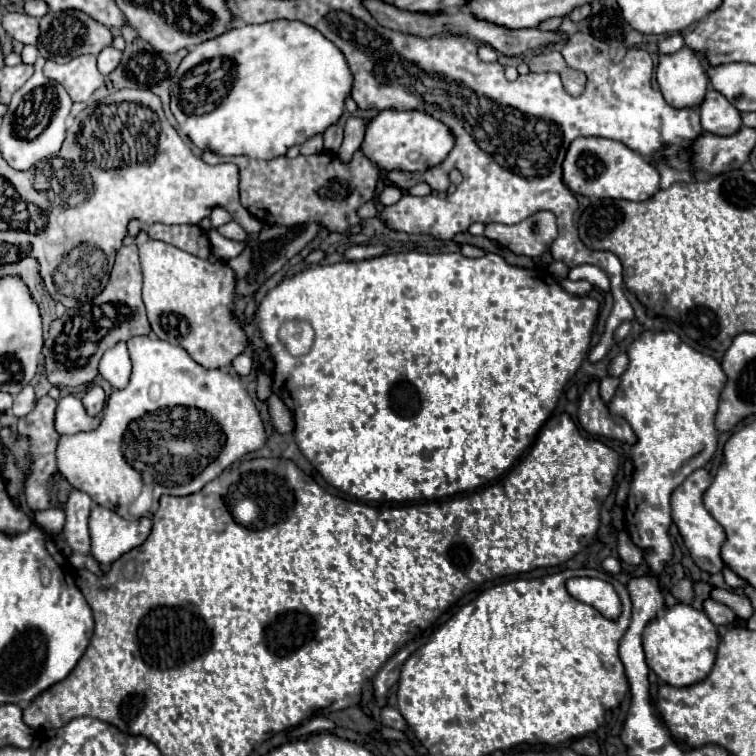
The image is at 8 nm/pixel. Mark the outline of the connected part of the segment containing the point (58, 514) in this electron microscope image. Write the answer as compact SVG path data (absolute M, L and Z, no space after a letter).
M57 508L39 510L39 512L33 512L33 518L35 518L35 522L41 524L47 532L61 534L61 530L63 530L63 522L65 522L63 510L57 510Z

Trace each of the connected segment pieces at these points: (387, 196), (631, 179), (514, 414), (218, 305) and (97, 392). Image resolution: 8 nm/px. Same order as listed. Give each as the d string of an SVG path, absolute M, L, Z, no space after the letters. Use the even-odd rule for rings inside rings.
M387 186L387 188L379 194L379 202L381 202L383 206L391 206L391 204L399 202L401 196L403 196L403 194L401 194L399 188L395 188L395 186Z
M577 138L563 162L563 180L575 192L595 198L623 198L623 200L649 200L661 182L655 164L647 162L641 154L629 150L625 144L607 138Z
M383 254L361 262L337 262L331 266L311 266L285 280L265 294L255 310L253 324L261 332L267 352L273 360L273 392L293 412L293 440L301 454L317 468L317 472L337 490L361 502L386 500L437 500L457 492L475 490L501 474L505 474L535 440L541 426L551 416L567 380L577 372L587 354L591 330L597 320L599 304L587 296L565 292L551 274L541 270L525 270L507 264L499 254L467 258L461 254ZM285 320L307 320L315 330L315 344L305 356L291 356L277 338L279 324Z
M143 228L135 236L143 272L143 302L157 338L181 346L203 368L223 368L243 352L247 336L235 322L231 304L235 276L225 262L209 262L171 244L149 238Z
M91 386L91 388L85 392L85 396L81 398L81 402L83 402L87 414L97 416L97 414L101 414L101 410L103 410L103 406L105 406L105 392L103 392L99 386Z

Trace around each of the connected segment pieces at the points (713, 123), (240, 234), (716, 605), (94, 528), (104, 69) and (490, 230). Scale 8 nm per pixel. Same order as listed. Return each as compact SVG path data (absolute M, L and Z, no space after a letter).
M709 90L699 104L701 114L701 126L705 132L717 134L717 136L731 136L741 128L741 112L735 110L733 104L727 102L727 98L717 92Z
M227 222L227 224L219 226L219 234L223 234L223 236L229 238L229 240L239 240L239 242L247 238L245 230L243 230L237 222Z
M705 600L705 614L711 618L713 624L733 624L735 622L735 612L721 604L721 602L715 602L715 600Z
M97 506L89 516L91 554L103 566L113 564L125 552L141 546L151 532L151 520L125 520L113 510Z
M113 46L105 48L105 50L97 56L97 68L99 68L101 74L113 72L113 70L119 66L119 62L121 62L121 52L115 50Z
M537 212L519 224L487 224L485 236L529 258L549 252L557 238L557 224L551 212Z

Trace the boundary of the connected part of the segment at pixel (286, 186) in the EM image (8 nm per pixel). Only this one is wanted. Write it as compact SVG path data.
M203 152L203 162L219 164L219 162L233 162L239 168L239 198L241 204L263 224L279 224L279 226L293 226L303 222L321 222L331 232L361 232L361 218L357 216L357 208L375 196L375 186L379 182L377 166L367 160L361 152L353 156L349 164L343 164L335 154L315 154L315 156L297 156L287 158L279 156L273 160L257 160L249 156L217 156L213 152Z

